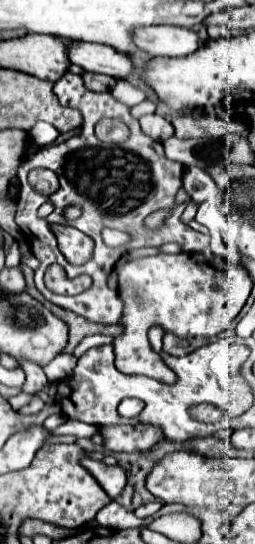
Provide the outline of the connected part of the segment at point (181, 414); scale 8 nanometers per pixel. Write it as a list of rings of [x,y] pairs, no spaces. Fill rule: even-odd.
[[[152,326],[148,330],[148,338],[152,340],[154,350],[162,356],[166,366],[174,370],[178,378],[174,384],[164,384],[148,376],[132,376],[132,374],[118,372],[118,368],[114,366],[114,348],[112,344],[106,344],[106,346],[90,348],[82,358],[78,358],[72,376],[56,382],[56,404],[72,420],[80,420],[80,422],[94,424],[94,426],[104,426],[104,424],[116,424],[116,422],[134,422],[134,418],[122,418],[116,406],[124,398],[140,398],[146,406],[136,416],[136,422],[182,422],[182,438],[214,434],[220,428],[218,426],[212,428],[210,424],[192,420],[188,414],[188,406],[198,404],[198,402],[212,402],[216,406],[226,404],[224,400],[226,394],[222,392],[220,381],[227,380],[227,354],[220,354],[220,352],[226,350],[228,338],[220,338],[214,344],[206,344],[188,356],[174,358],[162,350],[162,334],[164,334],[162,326]],[[210,362],[217,364],[218,372],[217,369],[210,368]],[[218,373],[222,374],[220,380],[218,380]]]

